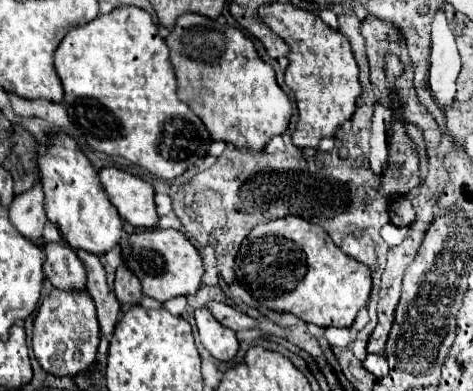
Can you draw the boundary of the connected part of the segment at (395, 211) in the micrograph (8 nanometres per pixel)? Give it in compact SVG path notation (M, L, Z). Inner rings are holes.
M397 196L389 202L389 216L391 216L391 224L403 228L403 226L411 226L415 222L415 210L413 204L407 196Z

